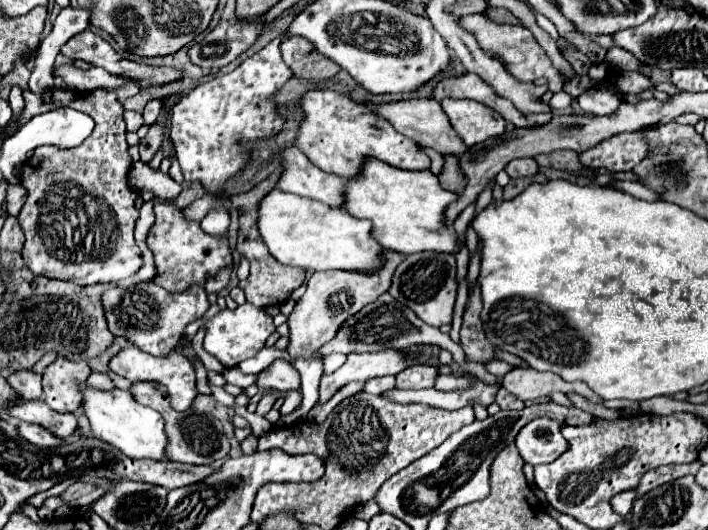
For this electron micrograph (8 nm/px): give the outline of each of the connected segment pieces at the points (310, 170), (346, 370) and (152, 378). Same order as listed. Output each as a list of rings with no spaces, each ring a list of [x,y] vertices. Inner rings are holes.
[[[298,147],[284,149],[282,157],[284,175],[278,181],[278,189],[322,201],[330,207],[344,205],[344,181],[340,177],[314,167]]]
[[[400,349],[374,351],[374,353],[350,353],[348,361],[338,371],[322,377],[318,403],[326,403],[340,387],[344,387],[350,381],[366,381],[372,377],[398,375],[400,371],[412,365],[418,365],[418,357],[412,357]]]
[[[128,343],[112,361],[110,361],[110,369],[120,375],[126,377],[132,383],[138,381],[148,381],[148,383],[156,383],[168,389],[170,397],[172,397],[172,407],[176,411],[186,411],[192,407],[198,389],[196,389],[196,371],[192,367],[192,363],[180,353],[180,351],[172,351],[168,357],[152,357],[144,351],[140,351],[138,347],[134,347],[132,343]]]

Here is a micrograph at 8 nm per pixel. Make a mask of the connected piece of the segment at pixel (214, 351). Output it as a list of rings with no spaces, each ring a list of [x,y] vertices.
[[[250,303],[238,305],[234,311],[230,311],[230,309],[220,311],[220,313],[216,313],[216,317],[206,319],[202,327],[206,329],[204,349],[212,357],[216,357],[224,367],[236,367],[240,361],[254,357],[258,353],[258,349],[264,347],[266,339],[276,331],[276,325],[274,325],[272,317],[266,313],[266,309],[254,307]]]

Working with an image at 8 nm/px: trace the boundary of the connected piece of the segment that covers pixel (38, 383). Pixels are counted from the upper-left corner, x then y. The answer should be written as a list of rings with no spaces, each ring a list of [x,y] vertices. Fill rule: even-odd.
[[[18,371],[18,373],[8,377],[8,383],[12,385],[12,389],[24,401],[32,401],[32,399],[40,399],[42,397],[42,377],[38,373]]]

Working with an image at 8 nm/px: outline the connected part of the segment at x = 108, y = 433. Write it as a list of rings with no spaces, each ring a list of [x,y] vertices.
[[[84,387],[84,413],[90,419],[92,435],[100,441],[106,441],[120,449],[124,455],[132,459],[152,459],[162,461],[166,457],[168,437],[164,433],[164,419],[158,411],[152,411],[140,405],[128,391],[112,389],[112,391],[98,391]]]

